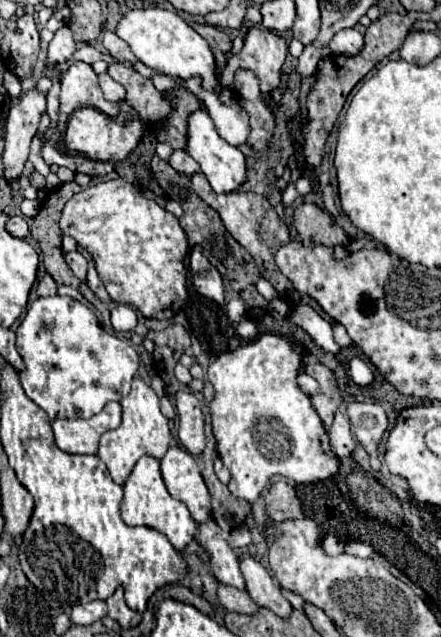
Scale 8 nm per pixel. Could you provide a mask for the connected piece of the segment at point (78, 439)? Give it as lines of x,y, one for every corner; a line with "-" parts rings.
110,401
98,415
90,419
56,419
52,421
58,449
64,453
96,453
102,433
116,429
122,421
122,407

